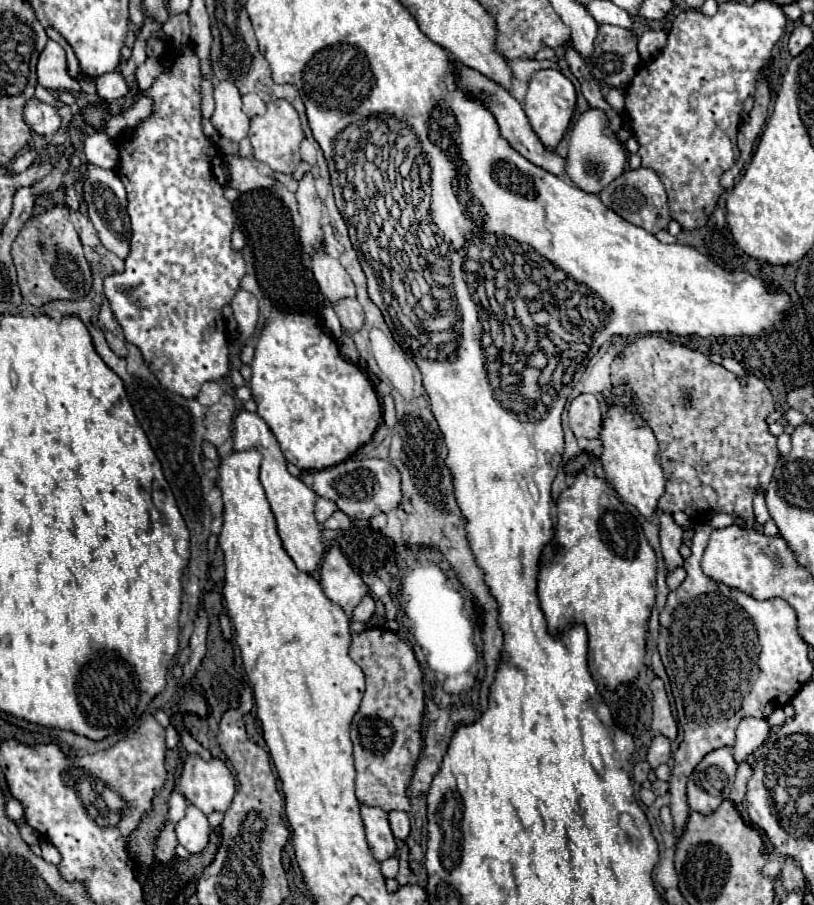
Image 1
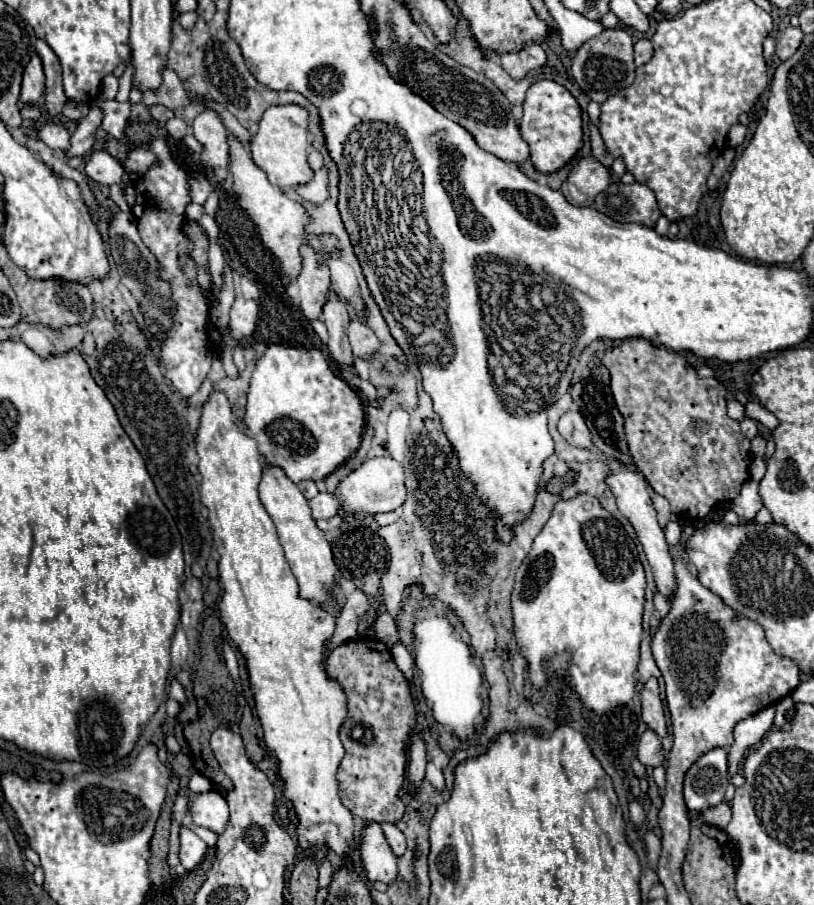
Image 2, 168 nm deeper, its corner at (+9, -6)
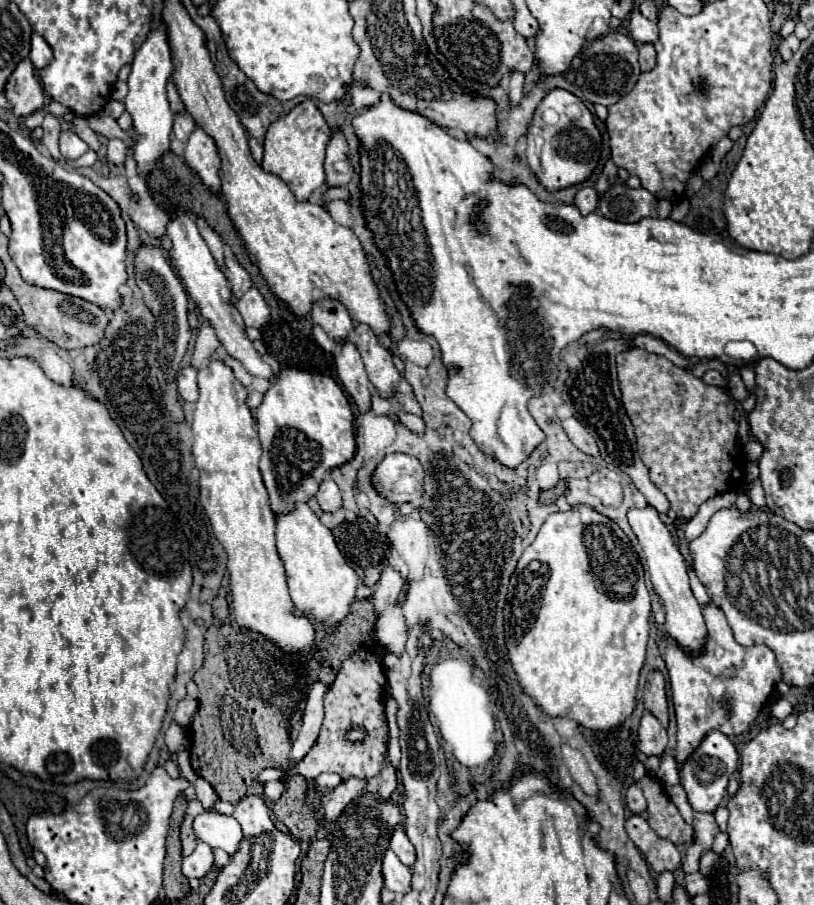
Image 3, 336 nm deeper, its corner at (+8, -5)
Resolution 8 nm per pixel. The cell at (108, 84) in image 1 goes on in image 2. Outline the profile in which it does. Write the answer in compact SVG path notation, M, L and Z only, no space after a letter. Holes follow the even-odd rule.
M93 101L91 105L101 107L105 111L105 119L103 119L103 131L113 137L113 139L123 139L125 135L125 125L129 119L129 105L117 103L117 101Z

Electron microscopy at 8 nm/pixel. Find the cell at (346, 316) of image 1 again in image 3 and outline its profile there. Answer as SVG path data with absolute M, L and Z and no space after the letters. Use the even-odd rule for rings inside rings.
M366 324L354 326L352 340L354 340L358 352L362 354L366 374L368 374L370 382L374 384L374 388L382 396L392 396L396 392L396 384L402 380L402 376L394 368L392 354L388 352L388 348L380 346L376 334Z

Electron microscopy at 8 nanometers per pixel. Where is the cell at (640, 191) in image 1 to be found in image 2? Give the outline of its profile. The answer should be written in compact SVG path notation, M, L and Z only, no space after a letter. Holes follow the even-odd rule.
M611 183L601 195L597 195L593 207L615 221L641 223L647 227L655 227L661 217L653 191L641 183Z

